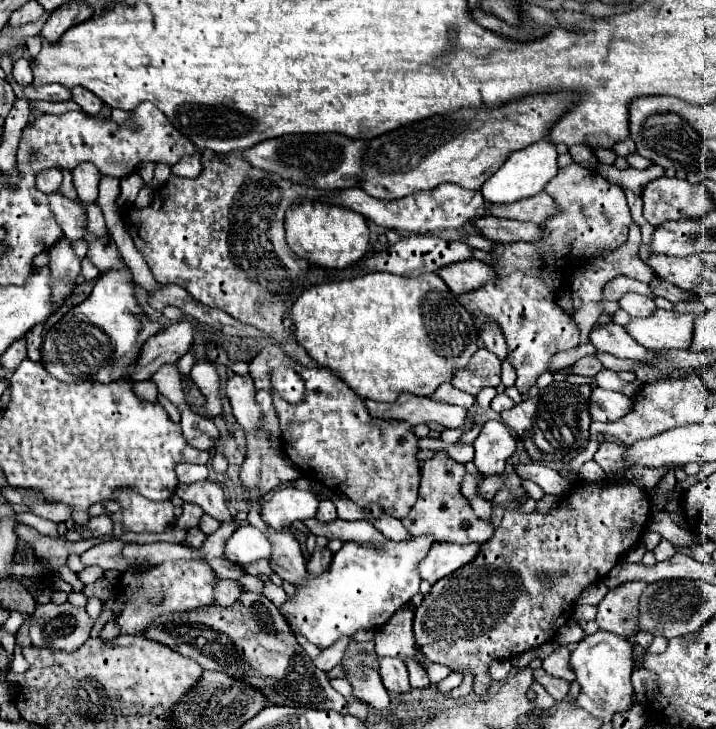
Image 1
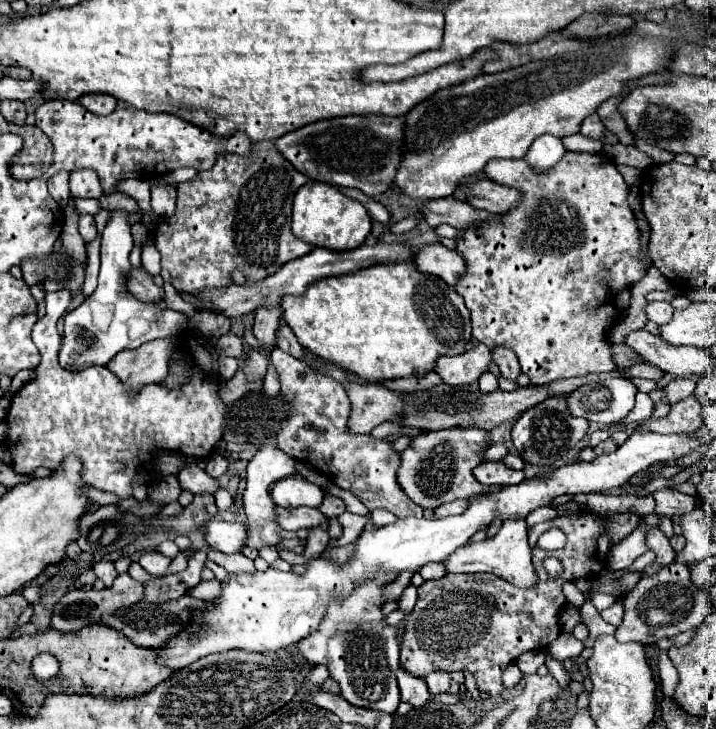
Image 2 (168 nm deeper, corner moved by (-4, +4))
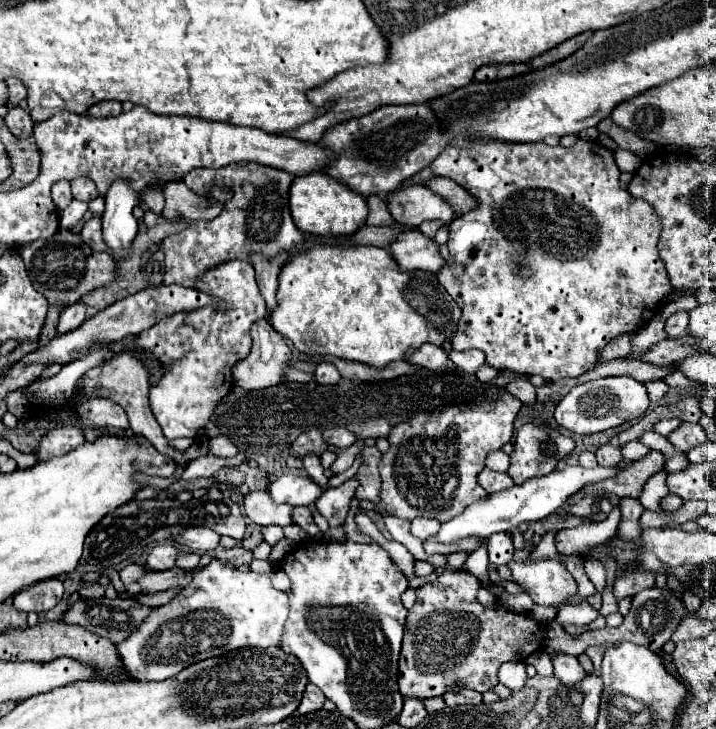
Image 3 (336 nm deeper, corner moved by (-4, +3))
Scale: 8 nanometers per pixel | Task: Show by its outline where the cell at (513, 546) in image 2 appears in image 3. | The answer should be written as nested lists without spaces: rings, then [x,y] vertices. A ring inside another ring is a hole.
[[[543,560],[537,564],[509,562],[513,580],[533,598],[535,604],[553,606],[559,610],[569,596],[577,592],[575,578],[557,560]]]

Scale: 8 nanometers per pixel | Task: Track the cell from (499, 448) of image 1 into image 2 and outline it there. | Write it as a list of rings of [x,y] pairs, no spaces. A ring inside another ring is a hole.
[[[487,461],[487,463],[481,463],[475,471],[473,471],[475,479],[485,485],[485,487],[491,487],[491,485],[519,485],[525,475],[521,471],[515,471],[515,469],[509,469],[505,467],[501,461]]]

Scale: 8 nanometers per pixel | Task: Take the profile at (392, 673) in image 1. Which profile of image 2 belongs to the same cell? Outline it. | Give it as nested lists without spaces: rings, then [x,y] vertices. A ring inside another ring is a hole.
[[[397,671],[397,681],[399,681],[399,691],[401,691],[401,701],[411,703],[413,707],[421,707],[431,699],[431,693],[425,685],[423,679],[417,679],[415,675],[409,675],[409,671]]]

